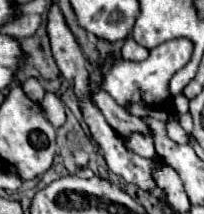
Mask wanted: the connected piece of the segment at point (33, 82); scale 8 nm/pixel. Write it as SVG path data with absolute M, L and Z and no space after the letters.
M28 78L24 84L22 84L22 90L26 92L26 96L34 102L42 102L44 98L44 88L40 86L40 82L36 78Z

